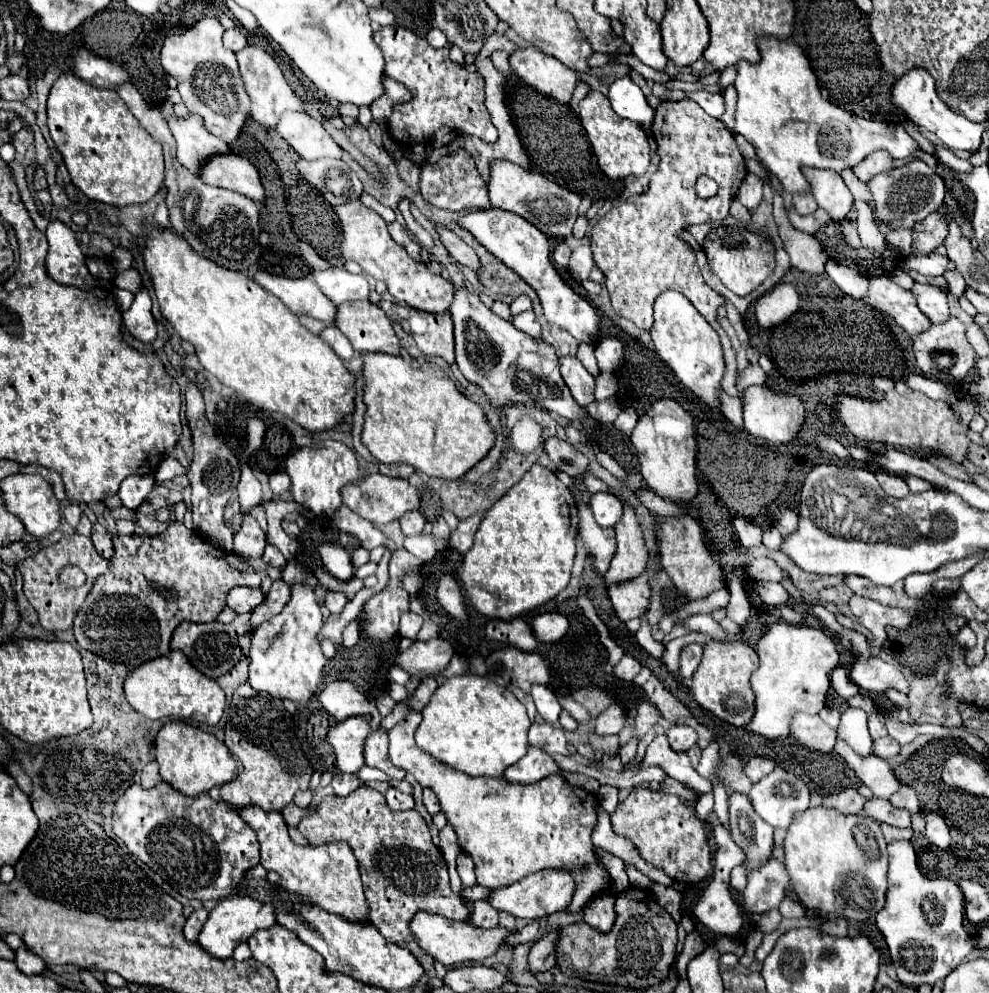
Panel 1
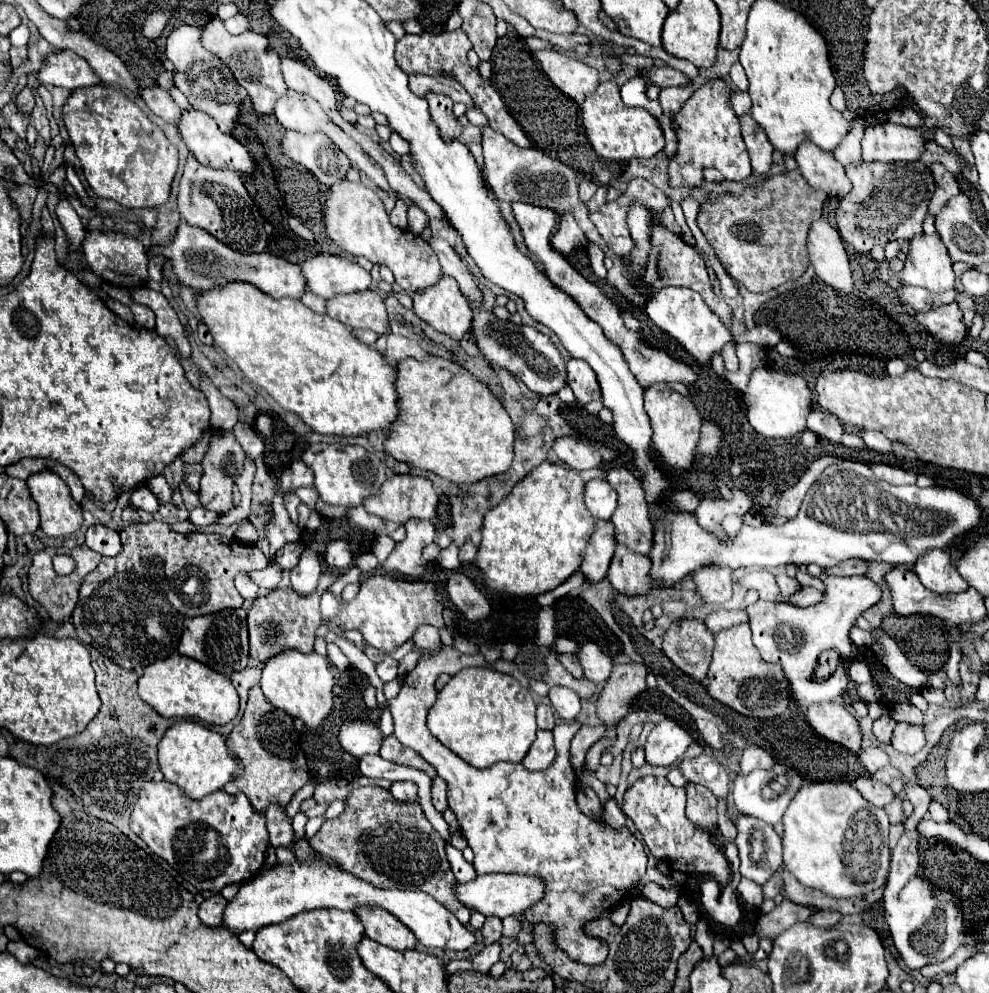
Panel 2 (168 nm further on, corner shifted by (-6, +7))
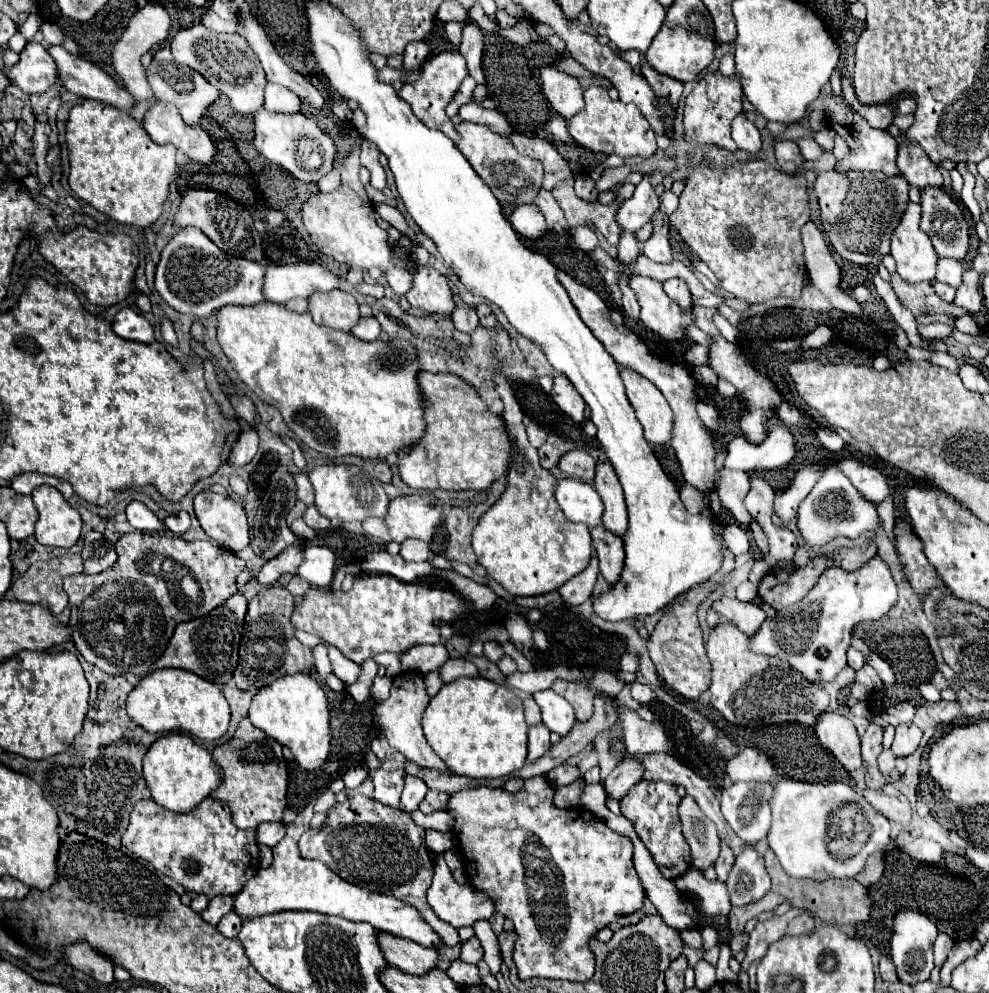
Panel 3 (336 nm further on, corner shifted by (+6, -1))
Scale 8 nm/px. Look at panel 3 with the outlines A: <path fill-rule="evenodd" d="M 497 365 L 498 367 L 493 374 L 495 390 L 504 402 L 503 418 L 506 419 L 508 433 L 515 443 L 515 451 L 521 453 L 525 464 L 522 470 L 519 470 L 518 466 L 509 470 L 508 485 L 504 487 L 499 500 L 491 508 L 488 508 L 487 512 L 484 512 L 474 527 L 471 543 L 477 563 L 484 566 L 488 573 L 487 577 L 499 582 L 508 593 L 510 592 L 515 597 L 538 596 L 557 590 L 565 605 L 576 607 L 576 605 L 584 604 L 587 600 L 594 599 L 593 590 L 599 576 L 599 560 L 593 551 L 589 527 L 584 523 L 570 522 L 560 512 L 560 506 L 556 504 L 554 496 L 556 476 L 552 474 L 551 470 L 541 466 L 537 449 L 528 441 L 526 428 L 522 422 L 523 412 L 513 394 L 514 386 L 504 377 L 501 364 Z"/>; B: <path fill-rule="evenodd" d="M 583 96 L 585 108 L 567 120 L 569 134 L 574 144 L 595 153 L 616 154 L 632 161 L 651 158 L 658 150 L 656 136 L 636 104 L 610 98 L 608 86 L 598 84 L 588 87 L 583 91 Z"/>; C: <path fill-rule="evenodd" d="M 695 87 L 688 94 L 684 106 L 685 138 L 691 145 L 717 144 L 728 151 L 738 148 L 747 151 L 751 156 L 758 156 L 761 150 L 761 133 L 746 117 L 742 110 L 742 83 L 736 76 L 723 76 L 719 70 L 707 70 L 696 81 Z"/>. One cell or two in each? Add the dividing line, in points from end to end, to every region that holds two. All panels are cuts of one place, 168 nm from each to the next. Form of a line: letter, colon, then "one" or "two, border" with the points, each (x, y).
A: two, border (594, 554), (585, 568), (556, 589)
B: one
C: two, border (742, 111), (730, 122), (731, 138), (738, 147)

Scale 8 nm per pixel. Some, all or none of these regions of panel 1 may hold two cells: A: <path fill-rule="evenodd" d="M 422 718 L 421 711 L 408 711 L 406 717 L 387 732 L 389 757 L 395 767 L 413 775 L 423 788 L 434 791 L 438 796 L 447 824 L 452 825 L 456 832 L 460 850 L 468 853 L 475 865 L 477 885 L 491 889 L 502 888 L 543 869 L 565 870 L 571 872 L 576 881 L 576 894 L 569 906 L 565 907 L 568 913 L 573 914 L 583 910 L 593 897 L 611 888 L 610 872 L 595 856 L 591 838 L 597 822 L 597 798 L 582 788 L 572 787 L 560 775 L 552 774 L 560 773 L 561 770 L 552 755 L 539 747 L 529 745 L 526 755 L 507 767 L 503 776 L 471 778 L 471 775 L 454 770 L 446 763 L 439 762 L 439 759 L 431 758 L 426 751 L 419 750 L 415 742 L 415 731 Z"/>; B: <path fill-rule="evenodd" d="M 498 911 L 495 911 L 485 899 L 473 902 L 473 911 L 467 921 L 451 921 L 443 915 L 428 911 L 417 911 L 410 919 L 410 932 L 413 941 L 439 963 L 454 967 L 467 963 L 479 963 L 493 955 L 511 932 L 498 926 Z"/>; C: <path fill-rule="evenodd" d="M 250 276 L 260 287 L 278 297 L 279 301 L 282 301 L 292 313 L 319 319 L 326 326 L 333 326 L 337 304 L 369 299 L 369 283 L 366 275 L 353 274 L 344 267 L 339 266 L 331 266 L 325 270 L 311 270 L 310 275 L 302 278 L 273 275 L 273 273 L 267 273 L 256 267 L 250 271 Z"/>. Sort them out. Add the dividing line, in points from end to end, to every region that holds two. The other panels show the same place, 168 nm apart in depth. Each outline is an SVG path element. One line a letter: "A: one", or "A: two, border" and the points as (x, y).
A: two, border (553, 774), (524, 785), (502, 777)
B: two, border (469, 919), (481, 928), (497, 926)
C: two, border (310, 275), (321, 292), (336, 304)

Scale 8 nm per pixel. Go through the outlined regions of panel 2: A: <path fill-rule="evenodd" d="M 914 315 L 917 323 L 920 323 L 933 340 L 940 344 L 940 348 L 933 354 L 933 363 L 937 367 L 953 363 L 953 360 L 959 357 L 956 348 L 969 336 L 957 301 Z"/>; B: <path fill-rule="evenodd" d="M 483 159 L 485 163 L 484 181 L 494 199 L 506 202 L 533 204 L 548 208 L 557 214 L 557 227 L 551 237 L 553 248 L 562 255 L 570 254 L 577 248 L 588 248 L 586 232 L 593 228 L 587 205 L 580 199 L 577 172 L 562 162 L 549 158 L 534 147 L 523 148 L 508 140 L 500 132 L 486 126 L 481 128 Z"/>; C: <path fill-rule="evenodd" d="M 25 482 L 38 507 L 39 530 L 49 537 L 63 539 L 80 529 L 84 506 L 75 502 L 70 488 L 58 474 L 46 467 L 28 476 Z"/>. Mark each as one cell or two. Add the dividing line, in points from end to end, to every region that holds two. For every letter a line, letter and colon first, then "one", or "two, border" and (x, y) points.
A: one
B: two, border (558, 218), (568, 212), (585, 232)
C: one

